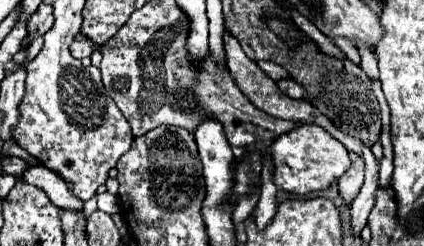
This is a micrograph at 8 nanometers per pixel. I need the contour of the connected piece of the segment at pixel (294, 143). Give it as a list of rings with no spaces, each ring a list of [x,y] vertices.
[[[300,124],[298,130],[274,140],[270,150],[274,158],[274,184],[300,196],[328,188],[350,168],[348,150],[320,126]]]

